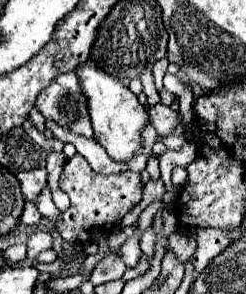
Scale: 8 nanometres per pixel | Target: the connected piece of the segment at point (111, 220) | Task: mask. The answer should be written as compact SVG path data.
M78 153L66 161L60 175L60 187L70 195L72 205L68 211L64 211L58 231L70 243L88 243L106 237L112 231L112 227L116 227L122 221L122 217L142 199L142 185L138 173L126 171L118 175L98 175Z

